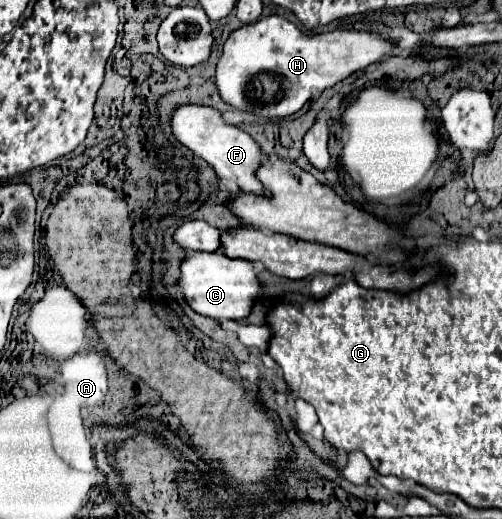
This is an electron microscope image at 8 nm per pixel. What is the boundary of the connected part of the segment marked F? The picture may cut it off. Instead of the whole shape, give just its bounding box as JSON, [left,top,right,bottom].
[171,105,271,197]

